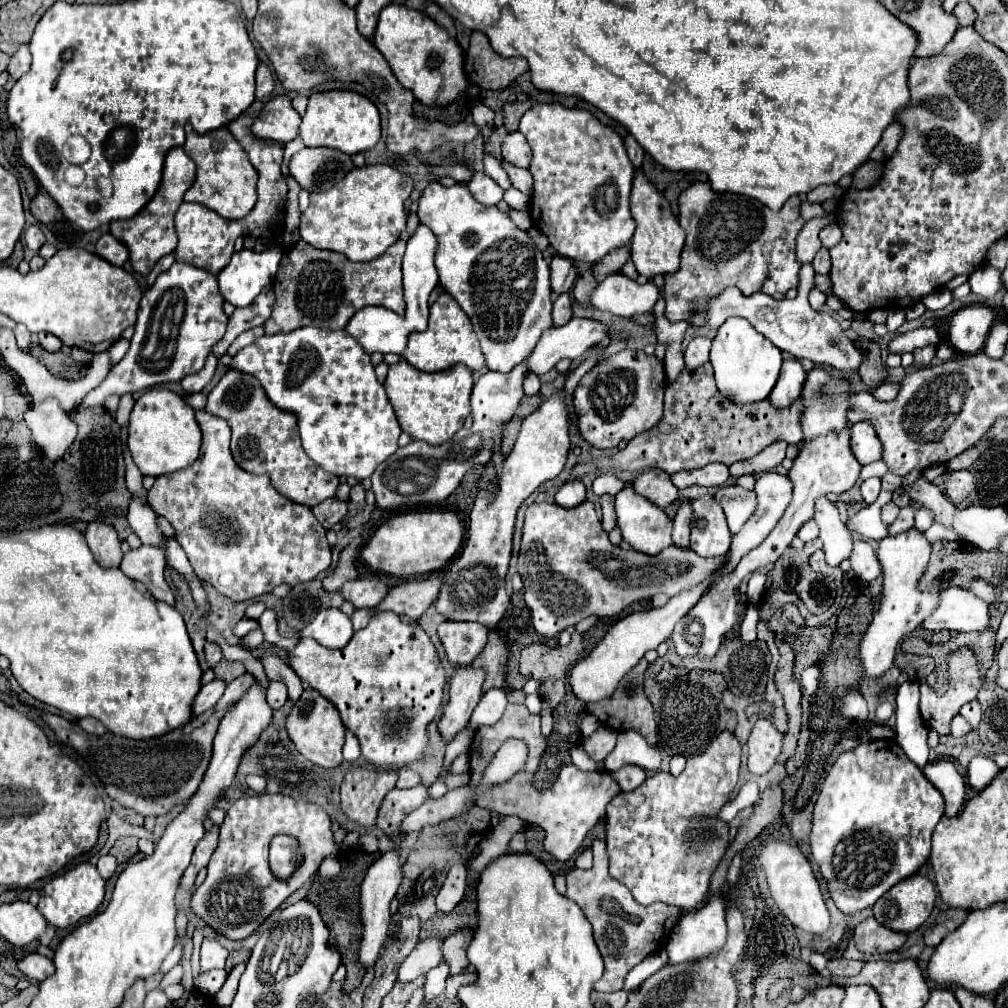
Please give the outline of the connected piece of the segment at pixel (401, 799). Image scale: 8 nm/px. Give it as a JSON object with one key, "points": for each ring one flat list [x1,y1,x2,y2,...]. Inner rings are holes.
{"points":[[423,784,409,788,409,790,393,788,385,796,385,800,379,808,377,826,379,826,379,830,385,832,387,838,391,838,391,842,395,844,395,850,399,850,407,840,407,834,401,830,405,816,409,812,417,810,425,800,427,800,427,786,423,786]]}

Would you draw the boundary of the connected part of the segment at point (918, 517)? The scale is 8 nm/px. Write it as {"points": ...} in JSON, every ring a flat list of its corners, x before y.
{"points":[[917,508,917,510,915,510,915,526,917,526,919,530,927,530,931,524,933,524,931,514,929,514,927,510,923,510,923,508]]}

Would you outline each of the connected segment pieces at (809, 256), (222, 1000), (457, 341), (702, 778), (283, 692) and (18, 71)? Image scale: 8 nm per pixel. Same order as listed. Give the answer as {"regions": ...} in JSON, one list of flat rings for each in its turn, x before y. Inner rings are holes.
{"regions":[[[827,218,805,222,803,230,801,230,799,236,797,236,797,260,799,260,799,264,811,264,811,262,813,262,813,256,815,256,817,250,821,248,819,230,821,230,823,226,827,226,827,224,829,224]],[[239,964,229,972,223,988,215,994,215,1002,219,1006,229,1006,233,1002,233,996,235,996,235,990,237,990,237,984,239,984,239,978,241,978,243,970,245,970,245,964]],[[441,290,441,294,431,306,427,330,421,334,409,336,409,344,407,344,407,350,403,352,403,358,411,366,423,372,439,372,459,362,463,362,469,370,481,370,485,366,485,358,469,318,463,314,463,310,459,310,459,304,455,302,455,298,451,298,451,294,447,294,445,290]],[[731,732,719,734,719,738,699,756,687,760,685,770,679,776,671,772,657,772,647,778,641,788,633,792,617,794,607,806,607,852,611,878,625,884,639,904,665,902,687,910,697,910,705,902,711,874,715,872,721,856,729,846,729,826,719,820,719,810,731,800,739,780,741,744]],[[269,682,267,688,267,702,273,710,279,710,287,700,287,688,283,686,283,682]],[[21,44,19,50,11,56,11,62,9,62,7,72,9,72,9,76,11,76,13,80,17,80,17,78,21,78,21,76,29,70,29,64,31,64,29,48,27,48,27,44]]]}

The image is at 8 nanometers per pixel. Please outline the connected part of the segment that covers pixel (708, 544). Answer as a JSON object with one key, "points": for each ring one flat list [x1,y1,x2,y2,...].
{"points":[[711,494,693,500,691,550,703,558,723,556,731,546,731,532,721,506]]}

